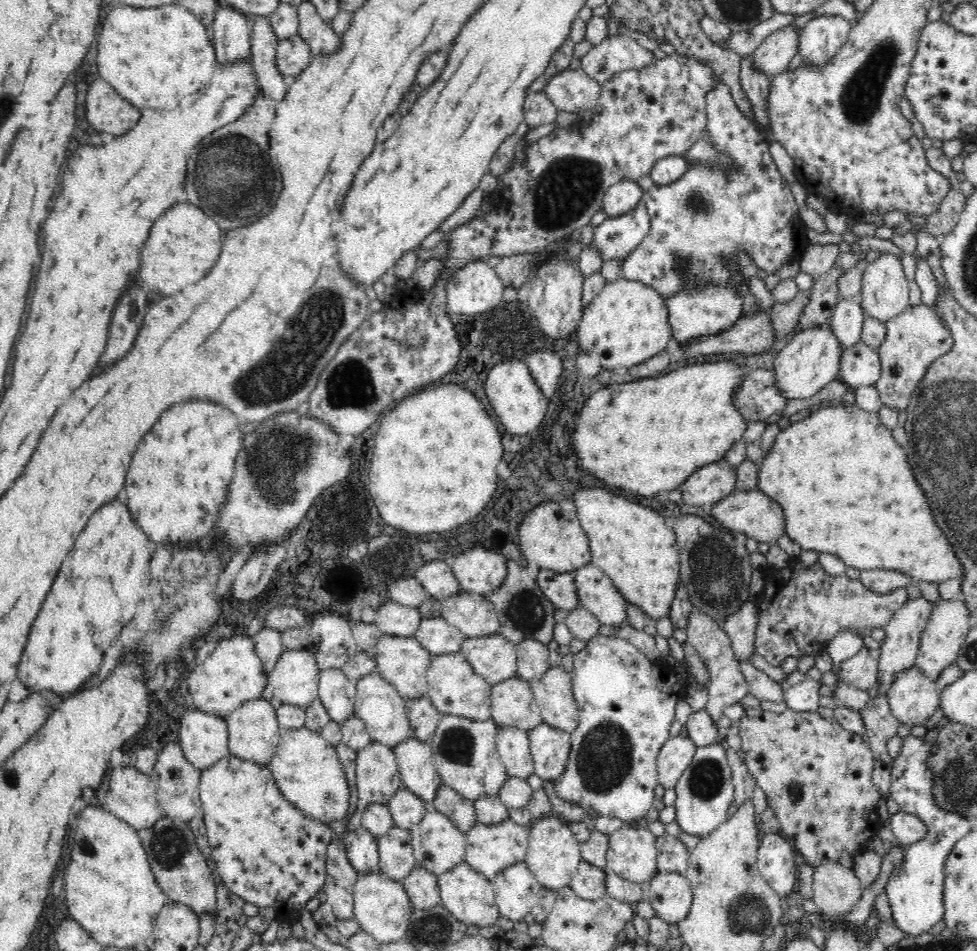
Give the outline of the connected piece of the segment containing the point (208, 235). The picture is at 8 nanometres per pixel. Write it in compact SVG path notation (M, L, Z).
M190 202L172 206L164 216L156 220L150 238L142 248L140 280L160 294L170 296L180 292L184 286L202 280L210 272L212 264L216 264L220 256L222 238L224 232L198 206Z

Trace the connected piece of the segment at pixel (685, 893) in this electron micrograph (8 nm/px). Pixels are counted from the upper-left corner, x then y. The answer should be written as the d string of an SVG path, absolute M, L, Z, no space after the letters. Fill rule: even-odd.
M658 873L645 885L645 898L658 917L668 924L678 924L690 910L693 893L685 876Z

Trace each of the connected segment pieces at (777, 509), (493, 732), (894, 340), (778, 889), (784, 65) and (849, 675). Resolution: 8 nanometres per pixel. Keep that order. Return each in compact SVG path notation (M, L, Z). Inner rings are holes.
M734 491L706 509L712 518L718 520L725 528L745 534L744 536L754 538L758 543L767 542L771 544L784 536L784 509L780 504L774 502L764 492L758 491Z
M443 715L436 732L428 740L441 782L465 799L475 801L482 795L498 795L509 777L497 751L497 726L492 720L470 721L456 715Z
M924 303L909 305L904 312L887 320L885 326L886 339L877 349L881 375L874 386L883 405L899 412L909 406L911 396L928 368L937 359L952 351L953 337L936 312L936 307Z
M780 832L761 835L757 868L766 883L781 898L792 895L796 884L796 849Z
M786 25L769 34L754 52L752 63L768 76L788 70L788 63L798 53L800 29Z
M863 646L852 658L844 660L838 670L835 670L838 676L835 687L822 683L820 694L834 696L838 684L842 682L863 691L872 688L878 679L878 658L879 649Z

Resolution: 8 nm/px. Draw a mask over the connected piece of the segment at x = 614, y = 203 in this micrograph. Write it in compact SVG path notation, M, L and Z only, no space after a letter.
M624 180L614 183L604 193L602 201L602 210L609 217L619 217L624 213L636 208L642 201L644 191L638 185L637 181Z

